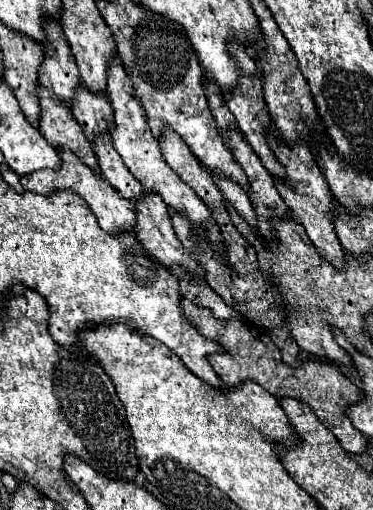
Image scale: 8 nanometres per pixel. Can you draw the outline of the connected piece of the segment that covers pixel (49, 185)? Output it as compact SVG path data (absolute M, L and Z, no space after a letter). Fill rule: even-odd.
M57 147L59 157L61 157L61 169L41 169L41 171L33 171L31 175L23 175L21 177L21 185L27 191L39 193L39 195L51 195L57 189L71 189L73 193L77 193L93 211L93 215L97 217L97 223L101 225L103 231L107 233L119 233L119 231L133 231L135 227L135 209L133 205L129 205L119 191L115 191L115 187L111 187L111 183L107 183L101 175L93 173L85 163L81 163L79 157L73 155L73 151L67 151L67 147Z

